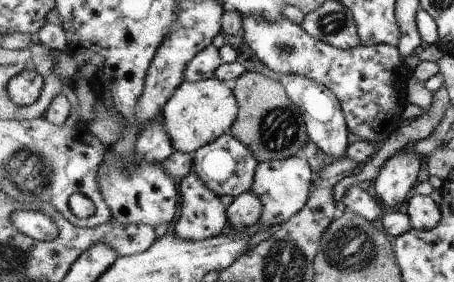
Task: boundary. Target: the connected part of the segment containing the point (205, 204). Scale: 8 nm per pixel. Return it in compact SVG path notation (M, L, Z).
M196 171L181 181L182 216L176 226L183 239L206 240L220 236L228 223L226 207Z

